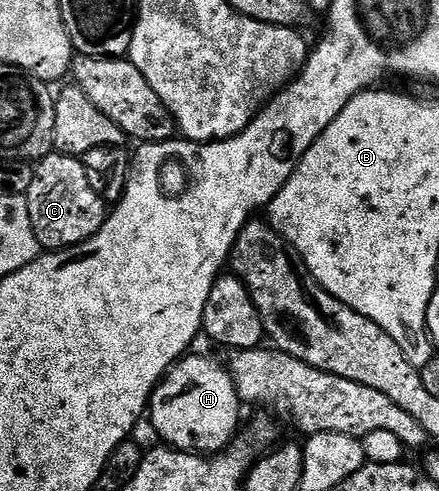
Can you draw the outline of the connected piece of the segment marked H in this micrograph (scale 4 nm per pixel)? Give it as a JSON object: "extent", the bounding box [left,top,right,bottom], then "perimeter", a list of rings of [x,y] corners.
{"extent":[148,355,239,455],"perimeter":[[[187,355],[173,365],[162,383],[154,388],[148,416],[159,438],[169,448],[182,449],[185,453],[213,455],[230,448],[239,436],[238,408],[238,392],[229,368],[214,357]]]}

